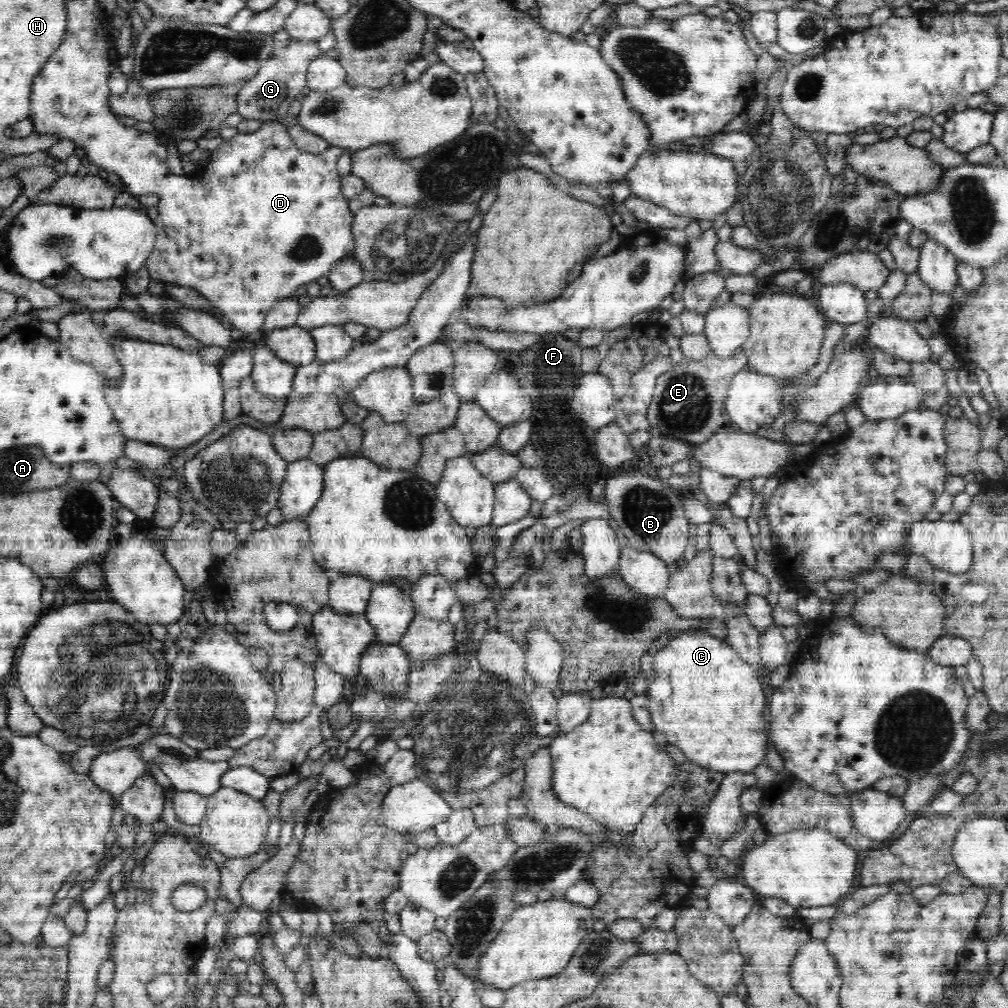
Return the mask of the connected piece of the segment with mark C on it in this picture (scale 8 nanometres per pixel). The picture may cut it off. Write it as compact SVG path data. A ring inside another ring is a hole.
M683 633L671 638L668 644L653 654L653 658L653 669L648 674L651 681L662 674L668 674L674 690L672 700L664 704L648 696L651 722L658 732L666 736L669 744L680 748L692 762L702 762L698 764L702 768L725 774L752 773L762 760L765 762L766 750L768 750L768 740L766 740L768 736L764 722L766 696L756 667L743 661L731 644L705 633Z

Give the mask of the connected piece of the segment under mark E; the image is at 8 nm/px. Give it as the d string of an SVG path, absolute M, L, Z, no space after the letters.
M742 349L728 359L719 358L713 352L701 360L683 359L656 382L655 394L647 410L651 433L702 444L720 430L729 428L731 421L725 409L727 393L732 376L744 368L747 368L747 355Z

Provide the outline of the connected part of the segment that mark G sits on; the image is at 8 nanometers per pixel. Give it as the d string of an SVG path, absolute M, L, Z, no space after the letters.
M291 40L284 47L274 51L258 72L240 88L236 96L236 108L244 119L276 121L290 114L288 110L295 110L299 100L304 95L307 86L307 70L309 62L324 53L317 42Z

